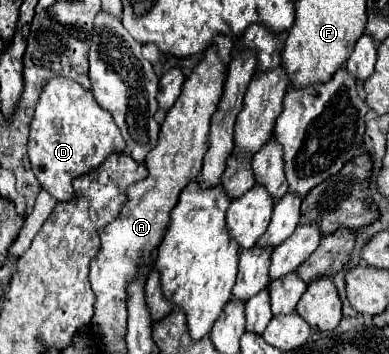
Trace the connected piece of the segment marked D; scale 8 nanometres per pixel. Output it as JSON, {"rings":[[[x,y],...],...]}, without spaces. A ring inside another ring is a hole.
{"rings":[[[52,78],[36,104],[36,114],[30,124],[28,156],[32,170],[46,192],[58,202],[70,202],[76,198],[72,180],[96,170],[110,154],[122,154],[126,142],[106,110],[102,110],[90,90],[68,78]]]}

